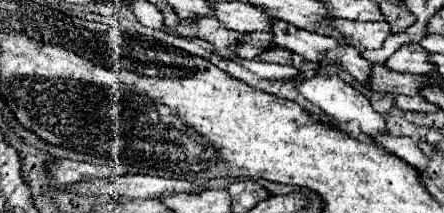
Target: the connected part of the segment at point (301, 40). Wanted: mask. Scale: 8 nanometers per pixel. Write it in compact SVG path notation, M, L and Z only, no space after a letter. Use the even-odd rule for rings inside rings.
M271 19L271 33L273 33L277 47L283 47L291 53L297 53L297 55L305 57L307 61L317 61L321 51L339 47L339 43L331 37L311 33L305 29L297 29L295 25L285 23L281 19Z

